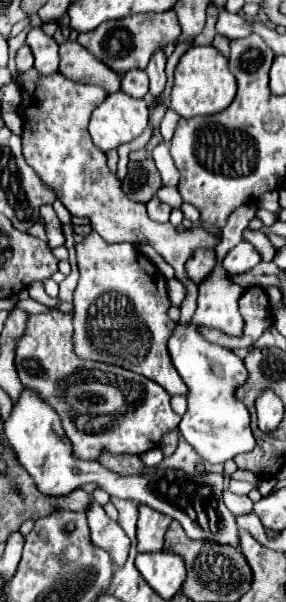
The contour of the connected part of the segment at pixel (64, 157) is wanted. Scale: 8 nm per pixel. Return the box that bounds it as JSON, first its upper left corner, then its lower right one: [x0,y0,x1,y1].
[17,69,221,325]

